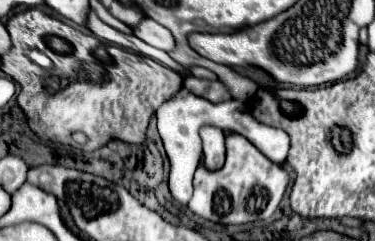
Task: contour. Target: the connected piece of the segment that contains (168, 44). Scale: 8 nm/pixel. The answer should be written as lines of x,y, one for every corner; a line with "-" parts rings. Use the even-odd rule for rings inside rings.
147,16
139,22
139,26
133,26
133,34
137,38
141,38
143,42
147,42
147,44
151,44
155,48
161,48
165,52
171,52
175,48
173,34
165,26
157,24
155,20
151,20

